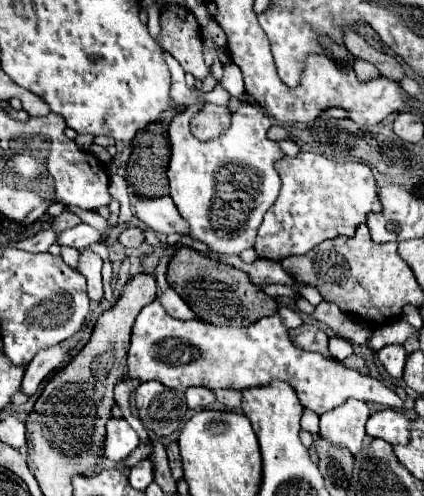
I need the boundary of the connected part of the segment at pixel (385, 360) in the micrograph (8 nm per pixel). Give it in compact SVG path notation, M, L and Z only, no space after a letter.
M384 345L378 351L378 359L394 379L402 377L404 363L406 363L406 353L404 353L402 345Z

